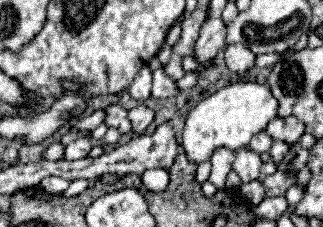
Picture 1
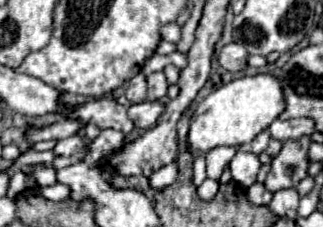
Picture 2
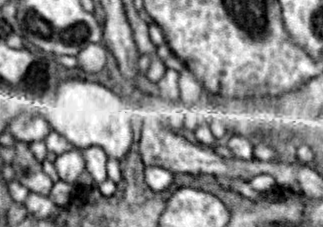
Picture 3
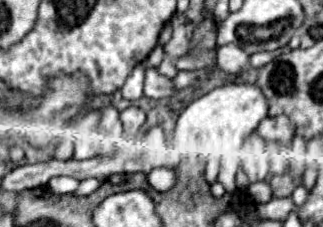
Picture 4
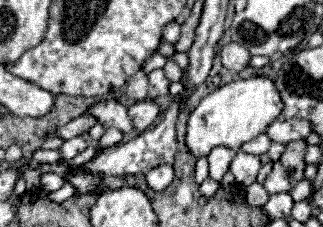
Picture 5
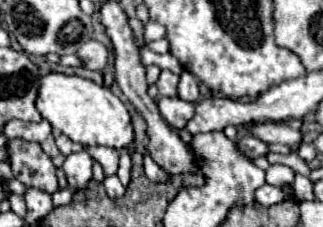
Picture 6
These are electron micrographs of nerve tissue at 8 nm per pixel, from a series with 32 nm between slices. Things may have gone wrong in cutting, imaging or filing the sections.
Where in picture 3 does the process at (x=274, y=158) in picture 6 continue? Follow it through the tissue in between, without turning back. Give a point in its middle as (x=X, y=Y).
(x=262, y=152)

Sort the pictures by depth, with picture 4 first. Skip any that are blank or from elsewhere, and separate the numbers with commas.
4, 1, 3, 5, 2, 6

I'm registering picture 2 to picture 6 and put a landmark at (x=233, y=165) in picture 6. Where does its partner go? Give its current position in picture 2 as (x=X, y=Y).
(x=88, y=165)

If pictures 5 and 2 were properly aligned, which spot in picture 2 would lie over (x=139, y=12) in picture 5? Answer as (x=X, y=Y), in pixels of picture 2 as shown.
(x=140, y=10)

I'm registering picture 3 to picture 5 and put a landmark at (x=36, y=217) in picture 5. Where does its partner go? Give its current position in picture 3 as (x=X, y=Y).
(x=279, y=216)

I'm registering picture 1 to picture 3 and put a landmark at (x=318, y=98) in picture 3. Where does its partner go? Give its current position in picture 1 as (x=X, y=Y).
(x=11, y=97)

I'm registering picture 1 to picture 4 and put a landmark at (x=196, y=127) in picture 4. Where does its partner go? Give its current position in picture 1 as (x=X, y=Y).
(x=204, y=126)

